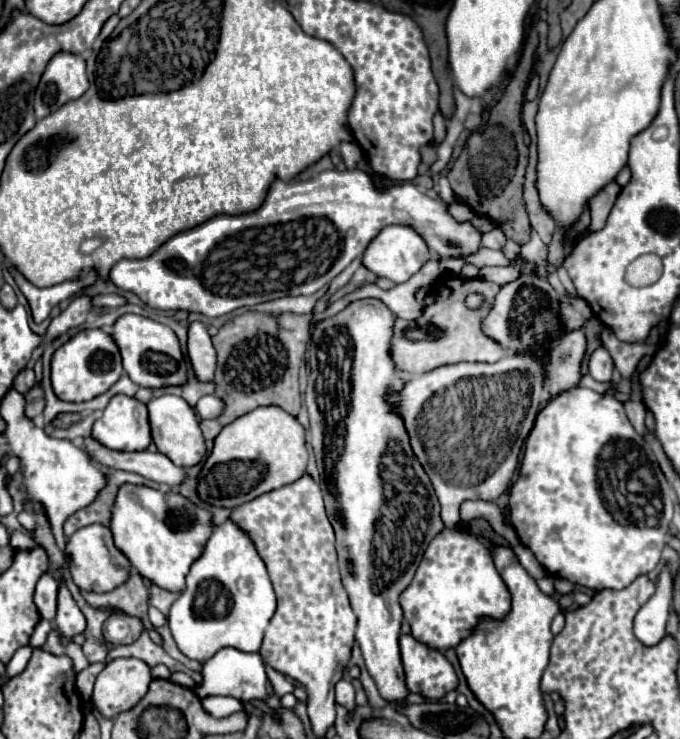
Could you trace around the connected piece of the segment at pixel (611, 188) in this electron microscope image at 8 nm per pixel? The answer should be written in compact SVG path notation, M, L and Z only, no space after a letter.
M612 181L612 183L608 183L608 187L604 187L604 191L600 191L600 195L596 195L596 199L592 199L592 203L590 203L592 223L590 223L588 231L600 231L606 225L606 219L610 215L610 209L612 209L618 193L620 193L620 185L616 181Z

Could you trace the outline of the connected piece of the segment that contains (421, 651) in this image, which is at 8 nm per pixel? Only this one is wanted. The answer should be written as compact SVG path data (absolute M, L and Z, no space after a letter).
M402 635L400 655L406 673L406 685L412 693L438 703L446 693L458 689L456 671L442 651L420 643L412 635Z

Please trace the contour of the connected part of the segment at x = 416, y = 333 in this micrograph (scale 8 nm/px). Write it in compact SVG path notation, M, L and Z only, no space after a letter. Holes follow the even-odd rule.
M440 279L436 283L436 301L428 305L420 319L416 321L404 321L396 319L396 331L392 337L392 359L396 359L396 365L400 371L408 377L428 373L432 369L438 369L442 365L452 363L496 363L504 357L504 351L492 343L486 335L480 331L480 319L488 313L488 307L492 299L496 297L498 285L484 281L484 279ZM470 293L482 293L486 297L484 305L478 309L466 307L466 297Z

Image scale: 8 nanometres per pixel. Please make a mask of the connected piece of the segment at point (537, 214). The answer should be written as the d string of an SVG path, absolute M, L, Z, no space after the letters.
M528 131L528 133L532 135L532 143L530 143L530 165L528 165L526 183L524 183L524 203L526 203L532 229L542 237L544 243L550 243L556 225L552 223L552 217L544 211L544 207L540 207L540 199L536 195L536 185L534 185L536 183L536 143L534 143L534 131Z

